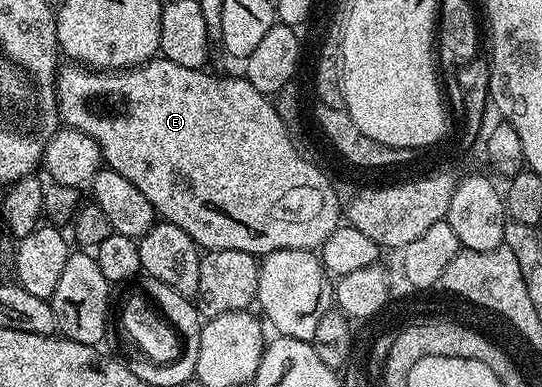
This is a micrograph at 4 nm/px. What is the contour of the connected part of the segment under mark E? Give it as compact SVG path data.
M157 56L151 62L146 62L142 66L135 67L131 70L110 70L101 72L79 64L64 64L59 67L56 76L56 107L60 109L61 123L69 130L81 130L86 132L86 136L90 136L98 144L100 149L101 159L106 163L107 169L118 172L122 176L126 176L130 180L130 184L134 184L134 188L138 188L138 192L142 192L142 196L146 196L146 200L150 200L150 204L155 208L157 215L163 221L173 222L178 224L178 228L182 228L182 232L186 232L186 236L190 236L196 241L197 246L201 251L207 252L209 250L237 250L238 252L250 252L257 256L263 256L274 252L275 250L311 250L313 252L319 251L320 247L324 245L324 241L330 236L330 232L334 232L337 226L342 222L342 198L338 193L337 187L328 187L328 182L313 170L312 166L304 166L294 152L296 142L288 133L288 128L283 120L280 118L280 111L274 105L273 99L269 95L258 92L258 88L254 88L254 84L250 84L247 77L240 76L240 78L215 78L212 74L204 74L203 69L195 70L194 68L182 68L182 64L174 64L170 60L166 60L162 56Z

